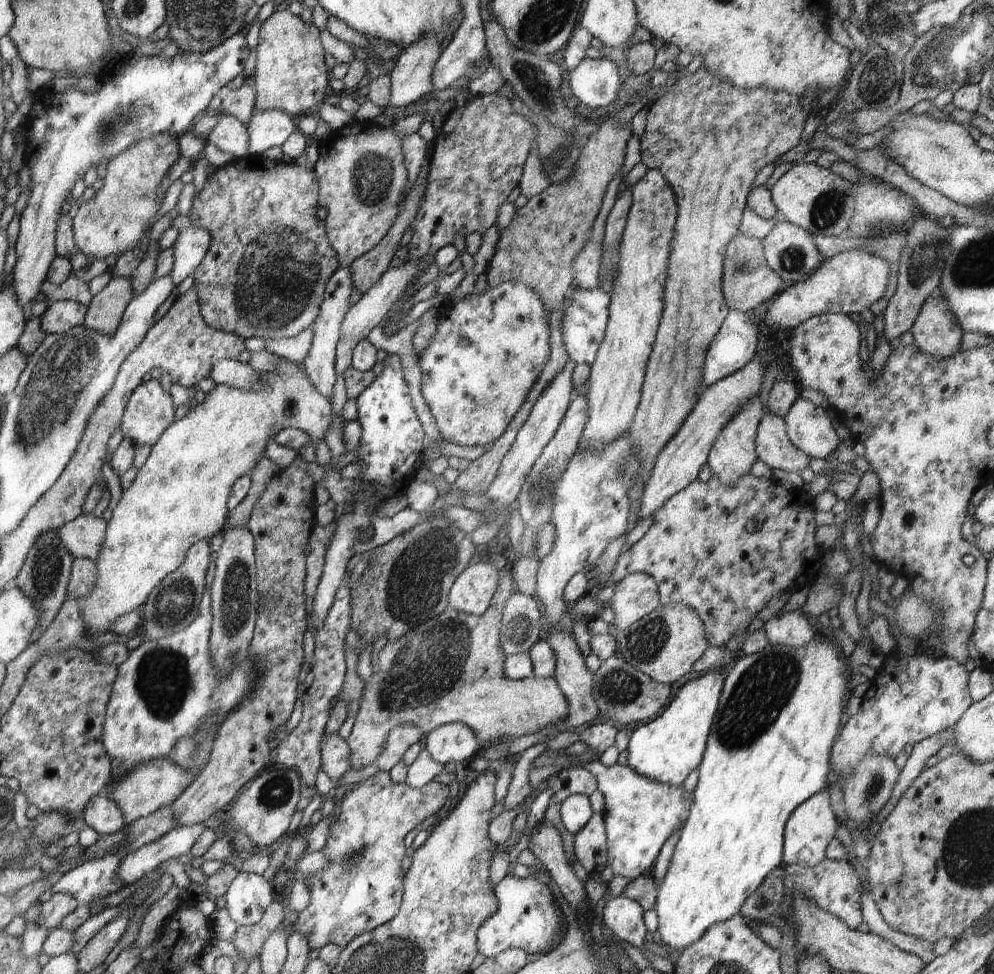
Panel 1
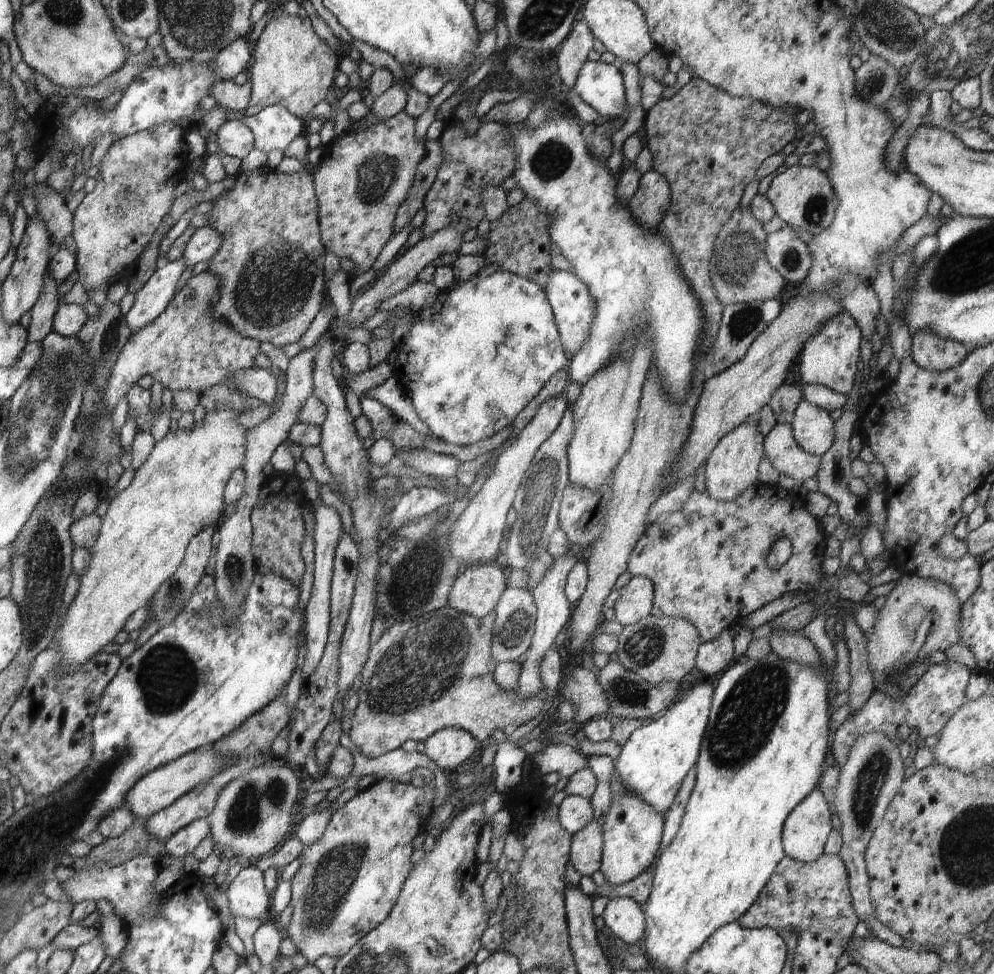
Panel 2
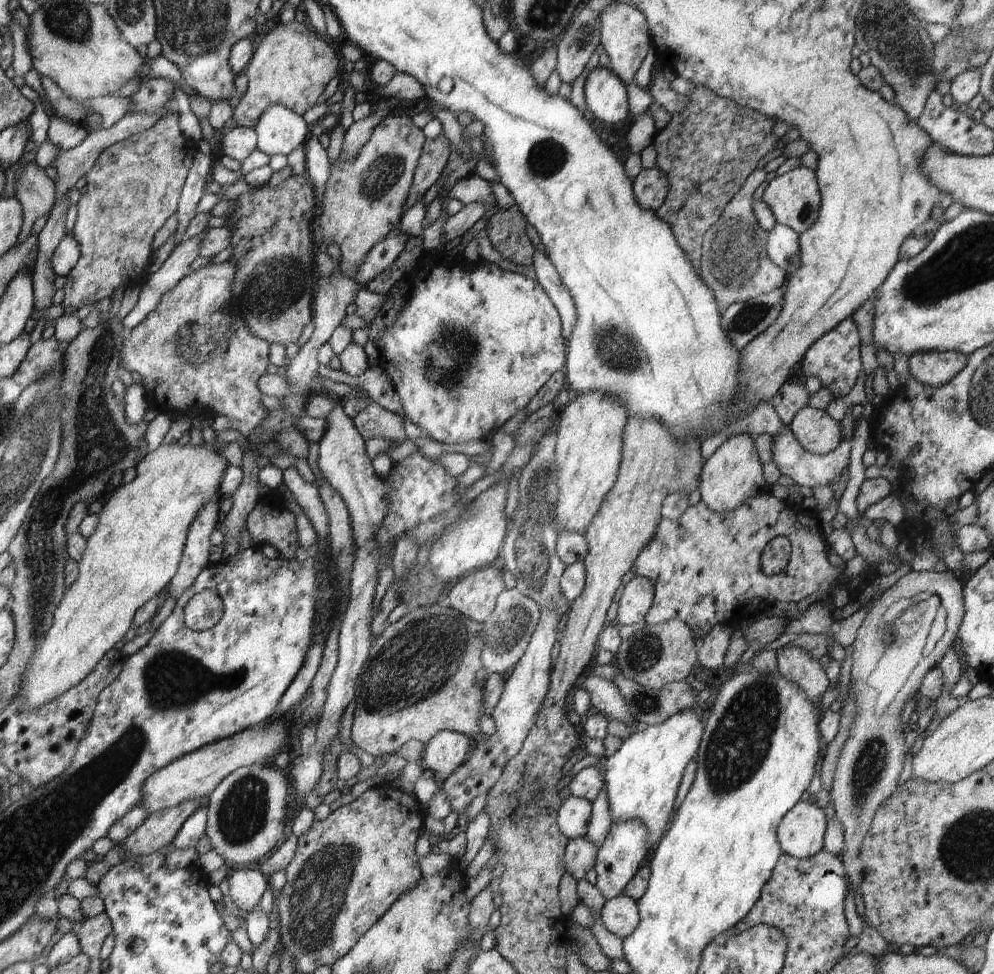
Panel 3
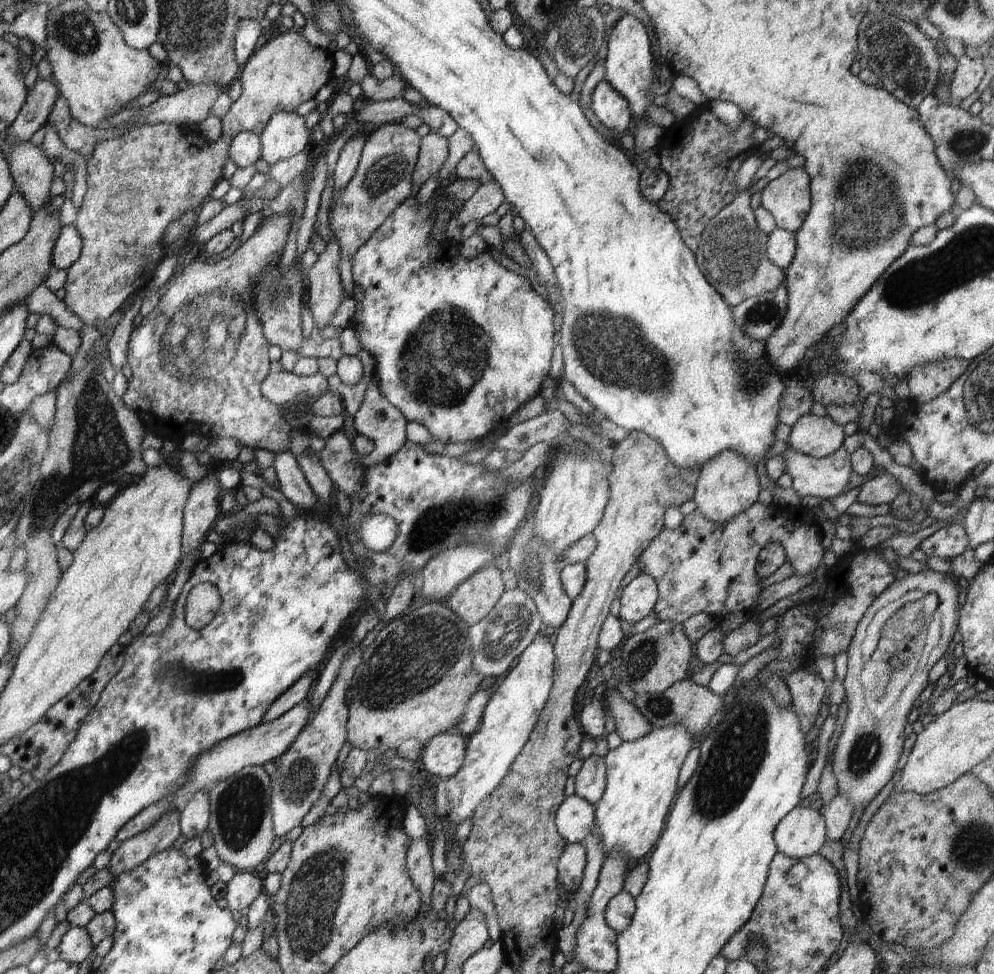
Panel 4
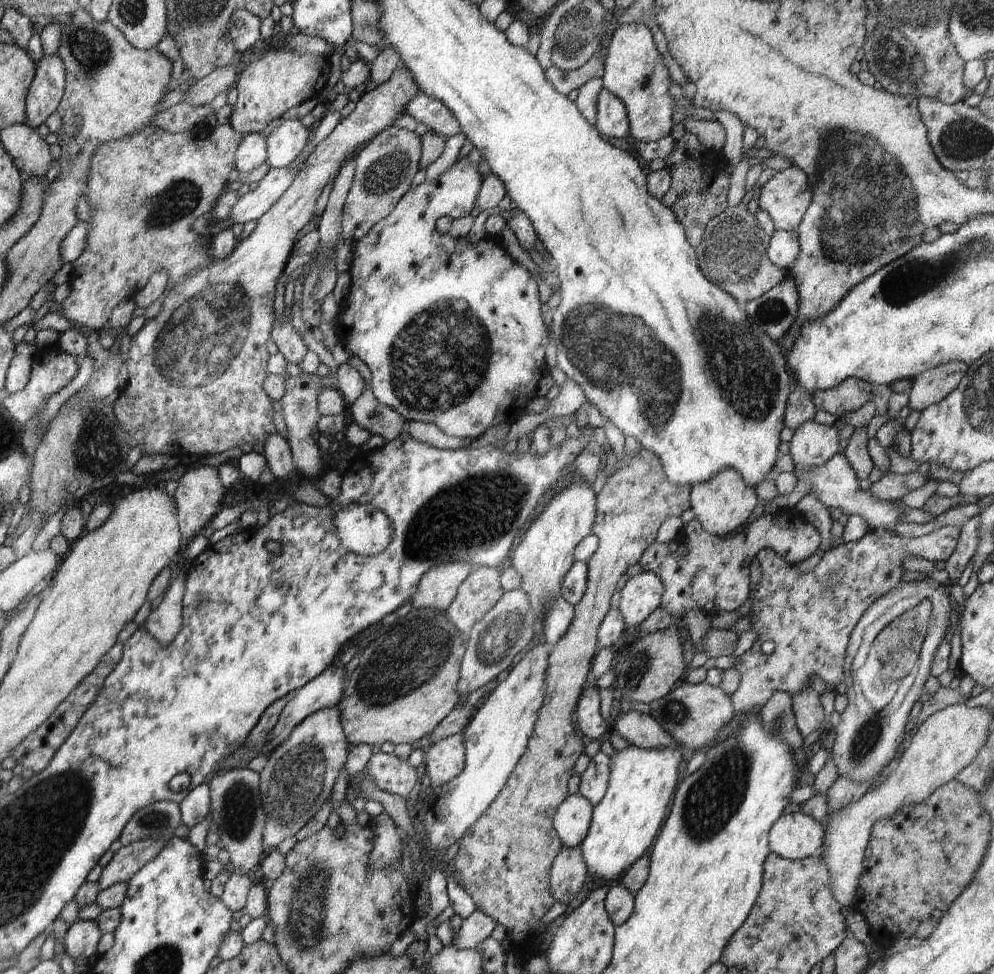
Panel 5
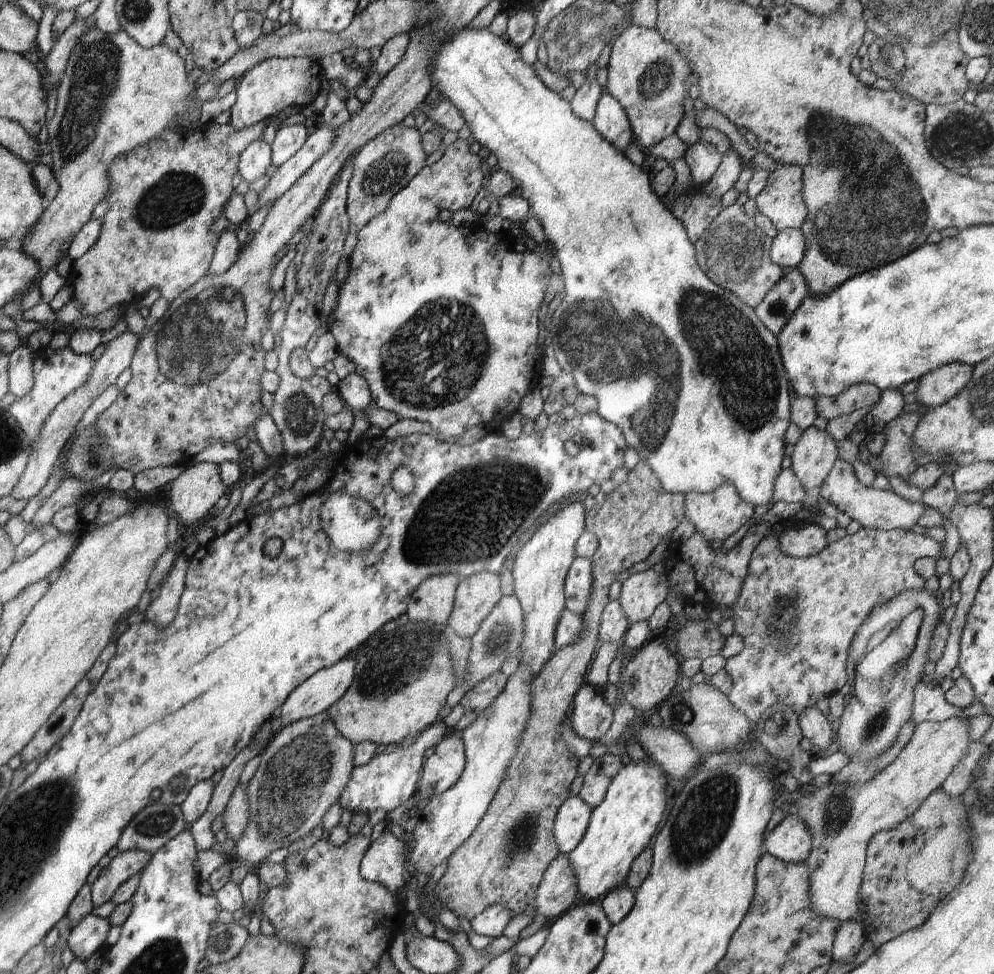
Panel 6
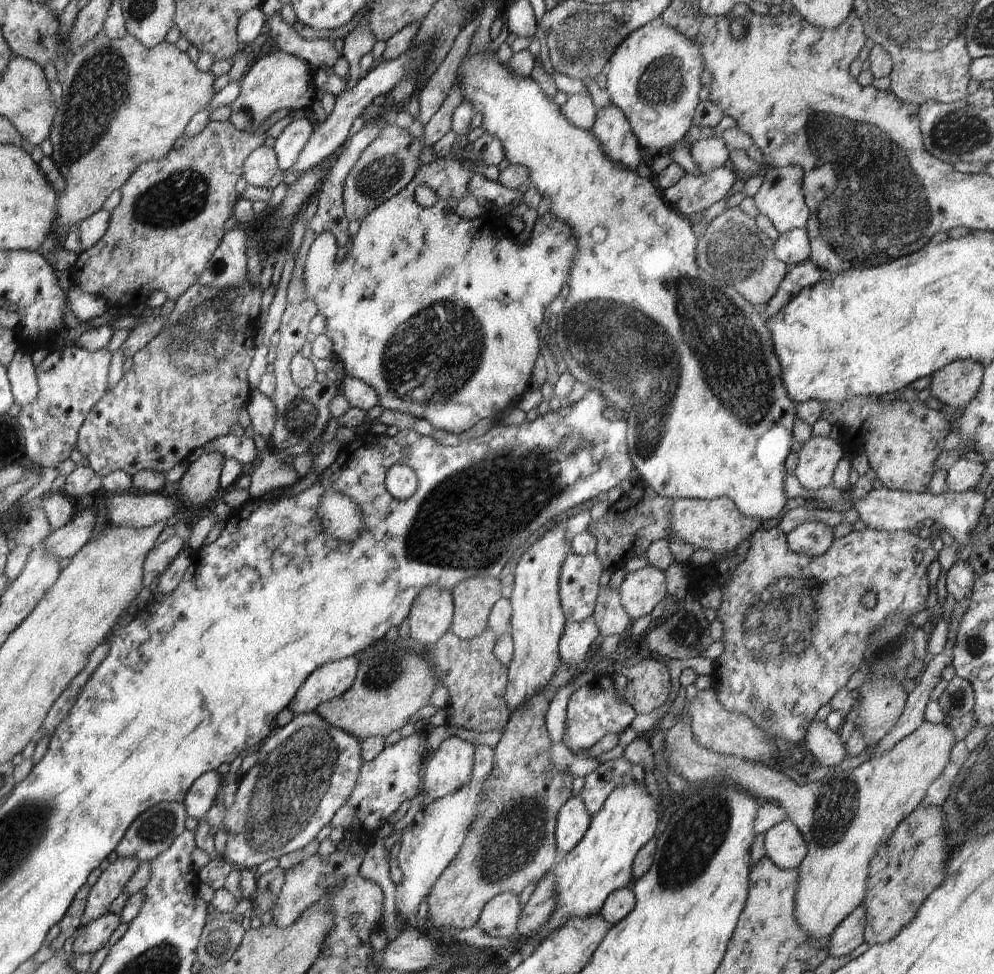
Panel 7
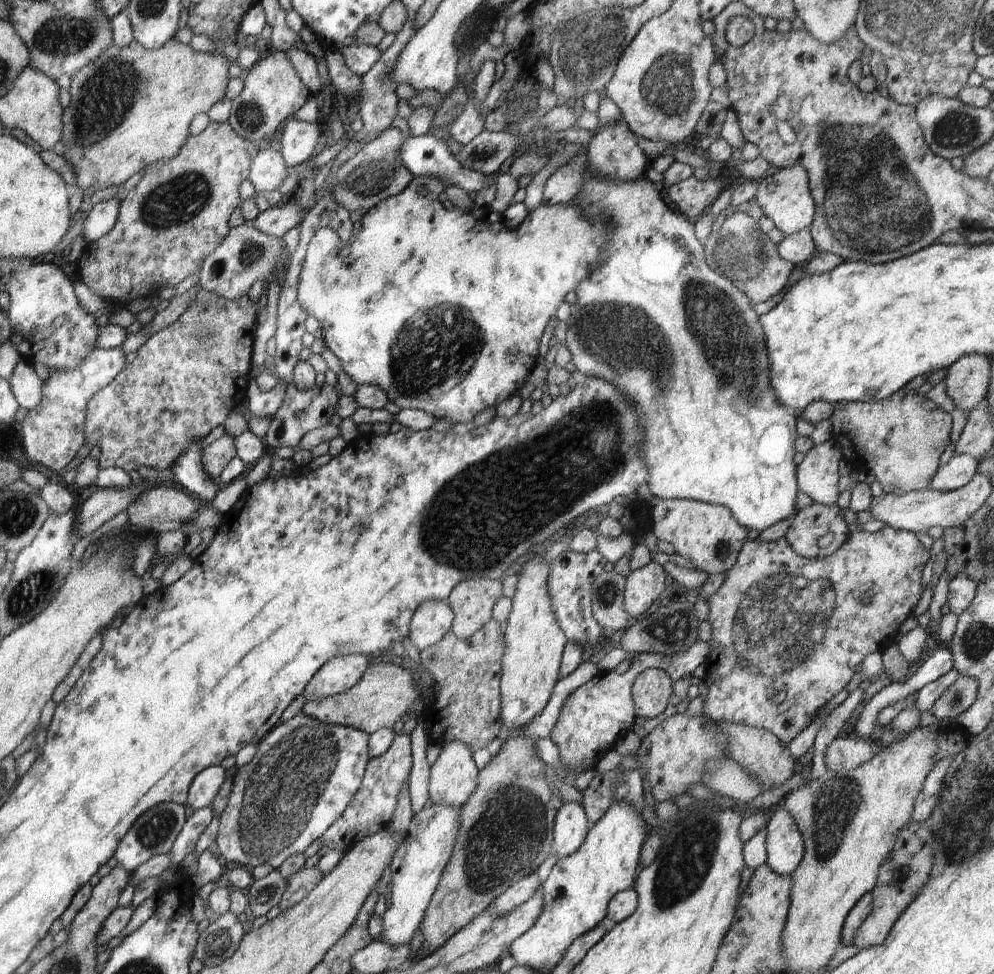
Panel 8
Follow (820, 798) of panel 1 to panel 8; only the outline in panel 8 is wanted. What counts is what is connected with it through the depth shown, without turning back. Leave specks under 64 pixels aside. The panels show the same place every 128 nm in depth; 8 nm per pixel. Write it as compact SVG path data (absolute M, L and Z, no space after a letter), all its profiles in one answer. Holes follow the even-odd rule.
M779 806L770 815L766 834L766 864L774 873L791 877L802 861L804 838L790 812Z

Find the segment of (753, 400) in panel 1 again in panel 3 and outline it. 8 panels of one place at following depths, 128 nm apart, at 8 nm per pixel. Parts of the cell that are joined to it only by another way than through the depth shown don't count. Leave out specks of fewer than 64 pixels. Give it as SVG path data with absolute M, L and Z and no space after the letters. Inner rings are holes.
M740 434L727 439L705 461L698 488L705 506L720 514L738 509L746 498L754 498L760 491L767 489L763 464L759 460L754 437Z

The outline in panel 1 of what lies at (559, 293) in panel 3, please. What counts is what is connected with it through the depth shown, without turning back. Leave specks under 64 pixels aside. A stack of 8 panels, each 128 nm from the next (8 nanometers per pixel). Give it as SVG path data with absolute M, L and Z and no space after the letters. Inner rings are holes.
M572 287L566 296L569 305L564 309L562 318L563 341L570 360L590 365L595 361L601 341L604 340L605 330L609 321L609 308L611 303L609 293L604 292L600 287L588 290Z

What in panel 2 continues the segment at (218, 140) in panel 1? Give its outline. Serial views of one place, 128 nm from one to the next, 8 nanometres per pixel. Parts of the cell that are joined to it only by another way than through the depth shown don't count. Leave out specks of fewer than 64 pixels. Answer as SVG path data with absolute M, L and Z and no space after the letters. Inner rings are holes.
M231 115L215 133L216 142L224 154L238 156L242 160L255 148L254 135L243 123L241 116Z

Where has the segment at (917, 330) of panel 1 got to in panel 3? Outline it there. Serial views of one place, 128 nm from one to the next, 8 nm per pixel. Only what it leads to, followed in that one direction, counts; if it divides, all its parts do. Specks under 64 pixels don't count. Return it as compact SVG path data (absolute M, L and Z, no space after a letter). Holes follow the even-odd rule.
M920 352L909 358L912 379L922 386L938 388L948 384L967 364L960 352Z

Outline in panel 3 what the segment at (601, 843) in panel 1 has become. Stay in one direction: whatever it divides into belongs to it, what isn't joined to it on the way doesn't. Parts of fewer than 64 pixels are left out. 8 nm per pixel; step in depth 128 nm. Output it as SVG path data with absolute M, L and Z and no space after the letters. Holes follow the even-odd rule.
M586 837L569 840L564 854L566 872L577 882L583 880L586 872L595 866L598 852L598 848L592 846Z

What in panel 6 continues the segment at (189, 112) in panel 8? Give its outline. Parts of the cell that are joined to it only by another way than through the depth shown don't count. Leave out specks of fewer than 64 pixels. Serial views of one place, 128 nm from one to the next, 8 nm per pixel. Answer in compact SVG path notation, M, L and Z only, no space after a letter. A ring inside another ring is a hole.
M90 28L78 38L62 79L58 86L58 104L56 112L49 121L49 140L46 151L52 158L52 173L56 176L60 188L56 197L44 209L38 222L30 228L30 234L22 240L24 254L32 256L38 262L38 280L58 265L69 255L69 248L74 236L87 224L92 212L110 192L109 168L114 158L132 152L138 146L148 146L154 142L164 130L175 130L174 122L199 100L193 93L198 88L197 82L189 80L190 72L186 72L185 61L176 50L166 44L146 49L134 38L130 38L122 29L114 34L106 34L96 28Z

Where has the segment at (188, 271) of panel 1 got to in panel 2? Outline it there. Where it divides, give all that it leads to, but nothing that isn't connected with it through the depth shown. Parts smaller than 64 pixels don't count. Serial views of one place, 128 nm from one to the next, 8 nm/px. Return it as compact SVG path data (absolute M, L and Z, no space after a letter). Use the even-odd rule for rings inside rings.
M210 225L197 228L187 240L181 261L186 266L196 266L198 262L208 262L218 252L223 243L221 234Z

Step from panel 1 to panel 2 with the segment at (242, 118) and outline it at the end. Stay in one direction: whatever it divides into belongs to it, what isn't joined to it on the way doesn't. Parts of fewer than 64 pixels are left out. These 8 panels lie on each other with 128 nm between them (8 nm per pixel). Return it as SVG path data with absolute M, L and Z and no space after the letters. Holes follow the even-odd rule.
M216 81L211 88L218 105L227 110L233 116L240 116L250 102L252 89L248 86L242 87L232 81Z

